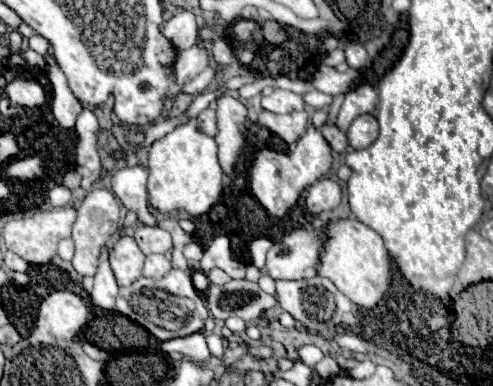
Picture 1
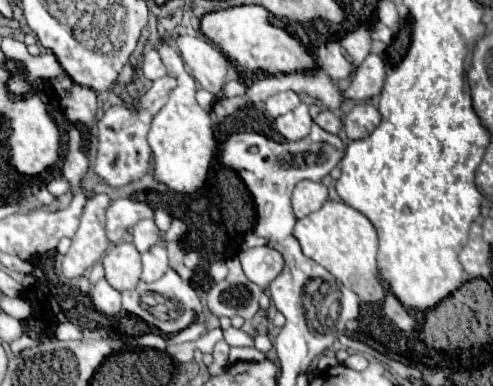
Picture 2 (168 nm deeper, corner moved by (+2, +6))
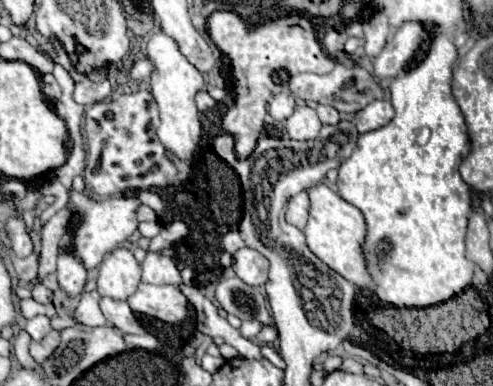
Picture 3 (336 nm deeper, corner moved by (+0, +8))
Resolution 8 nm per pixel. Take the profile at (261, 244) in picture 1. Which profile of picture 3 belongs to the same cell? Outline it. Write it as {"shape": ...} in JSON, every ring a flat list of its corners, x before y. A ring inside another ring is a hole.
{"shape":[[320,184,308,190,310,202,312,204,322,204,322,206,310,206,310,218,306,224,306,242,308,248,332,270,336,270,340,276,344,276,348,282,356,284,360,290,370,290,374,292,374,278,368,270,368,262,364,258,364,240,366,240,366,220,362,212,342,200,338,192,332,188]]}

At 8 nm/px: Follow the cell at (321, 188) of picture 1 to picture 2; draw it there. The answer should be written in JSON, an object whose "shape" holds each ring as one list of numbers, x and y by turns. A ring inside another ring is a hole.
{"shape":[[304,180,296,186,296,190,292,194,292,210,294,210,296,218,304,218,304,216,316,212,326,200,328,200,328,190,324,184]]}

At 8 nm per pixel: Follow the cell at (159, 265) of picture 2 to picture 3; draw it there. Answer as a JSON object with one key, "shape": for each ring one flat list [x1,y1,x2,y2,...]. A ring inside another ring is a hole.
{"shape":[[148,252,142,262,142,282,150,284,180,284,180,272,170,256,162,252]]}

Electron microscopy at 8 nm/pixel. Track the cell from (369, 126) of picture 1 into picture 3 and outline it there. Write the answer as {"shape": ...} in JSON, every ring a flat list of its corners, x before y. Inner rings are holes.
{"shape":[[374,100,356,112,354,124,356,124,358,132,364,134,370,130,382,128,384,124,388,124,392,120,392,116,394,116,394,110,392,110,392,104,388,100]]}

